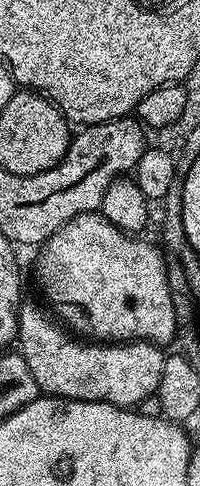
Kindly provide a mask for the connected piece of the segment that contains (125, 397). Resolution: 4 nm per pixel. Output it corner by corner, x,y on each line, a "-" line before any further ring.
26,302
18,308
16,351
28,373
32,373
39,392
55,399
110,403
123,409
137,408
137,403
157,392
164,355
155,344
110,341
103,345
98,341
83,341
47,315

